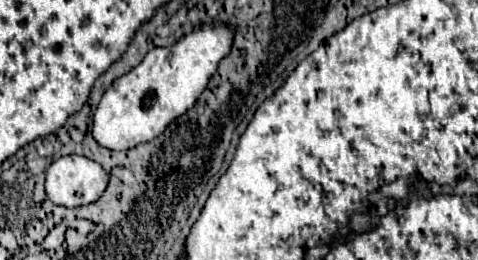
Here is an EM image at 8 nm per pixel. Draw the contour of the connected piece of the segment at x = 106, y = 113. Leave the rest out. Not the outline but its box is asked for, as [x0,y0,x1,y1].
[94,24,232,150]

